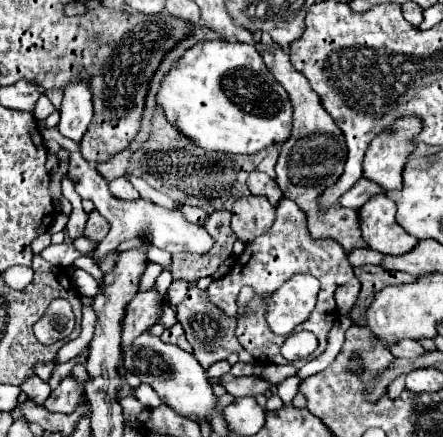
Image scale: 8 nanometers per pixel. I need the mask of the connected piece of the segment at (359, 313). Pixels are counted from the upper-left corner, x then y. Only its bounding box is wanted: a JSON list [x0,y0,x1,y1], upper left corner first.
[342,265,414,323]

